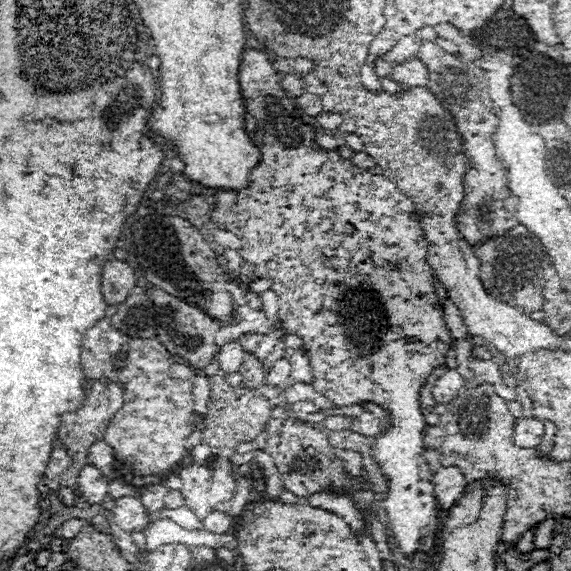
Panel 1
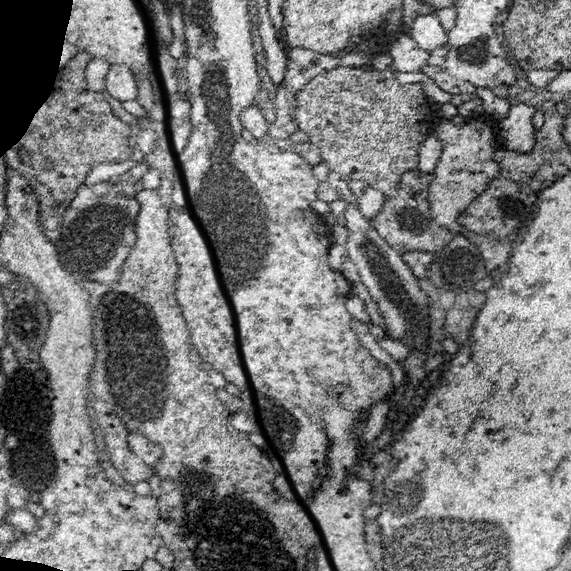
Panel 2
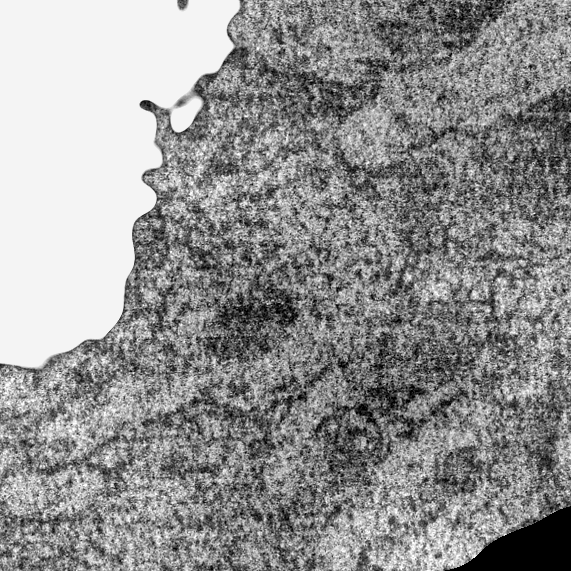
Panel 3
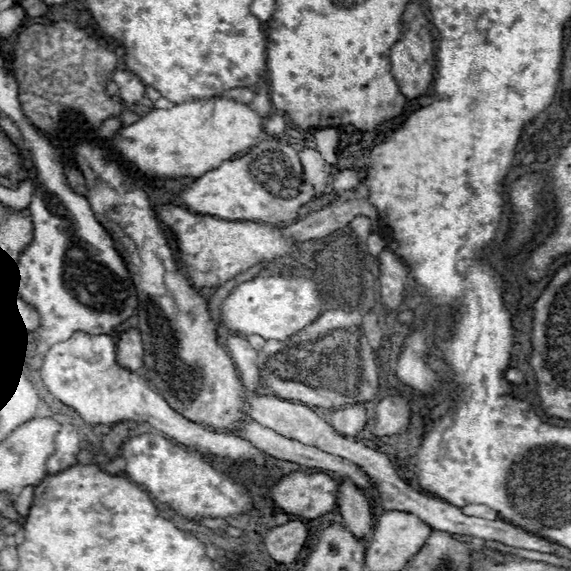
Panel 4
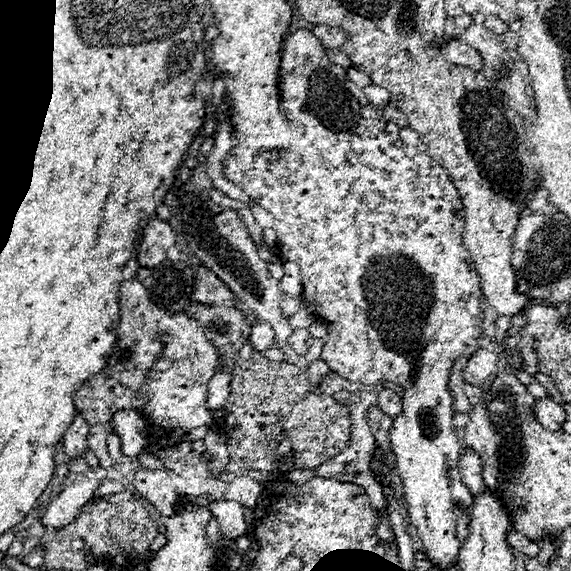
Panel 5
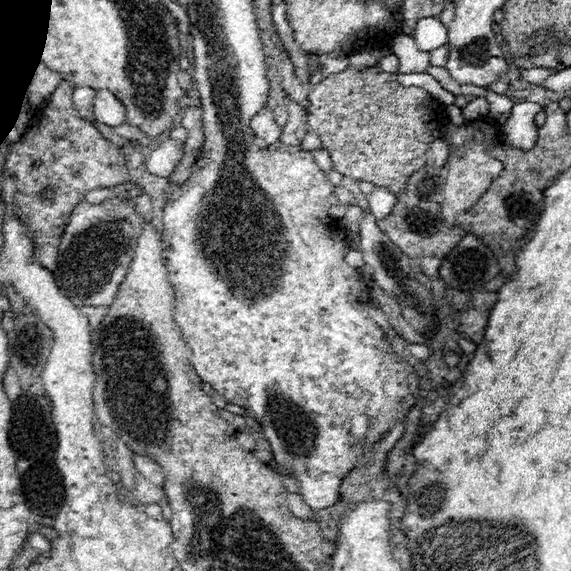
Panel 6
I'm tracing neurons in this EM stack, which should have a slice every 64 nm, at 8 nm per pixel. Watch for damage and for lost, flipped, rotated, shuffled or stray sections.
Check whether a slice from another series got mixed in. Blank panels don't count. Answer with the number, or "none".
4

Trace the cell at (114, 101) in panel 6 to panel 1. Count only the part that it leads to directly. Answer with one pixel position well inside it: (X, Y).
(528, 432)

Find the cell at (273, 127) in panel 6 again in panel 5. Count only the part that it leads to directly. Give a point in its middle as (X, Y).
(390, 405)

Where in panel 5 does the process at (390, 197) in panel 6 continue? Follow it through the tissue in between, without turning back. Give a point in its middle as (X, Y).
(262, 337)

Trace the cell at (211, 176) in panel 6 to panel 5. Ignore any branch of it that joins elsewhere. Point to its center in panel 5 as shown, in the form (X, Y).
(375, 226)

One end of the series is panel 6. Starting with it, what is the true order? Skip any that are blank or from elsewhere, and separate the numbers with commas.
6, 2, 5, 3, 1

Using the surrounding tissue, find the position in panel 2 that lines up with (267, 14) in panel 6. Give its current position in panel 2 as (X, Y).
(263, 6)

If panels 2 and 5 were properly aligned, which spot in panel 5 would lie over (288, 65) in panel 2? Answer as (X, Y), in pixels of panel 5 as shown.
(360, 468)

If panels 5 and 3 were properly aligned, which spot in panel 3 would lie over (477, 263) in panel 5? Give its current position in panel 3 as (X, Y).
(311, 389)

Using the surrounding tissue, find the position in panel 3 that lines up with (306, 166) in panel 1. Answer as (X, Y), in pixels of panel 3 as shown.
(383, 227)

